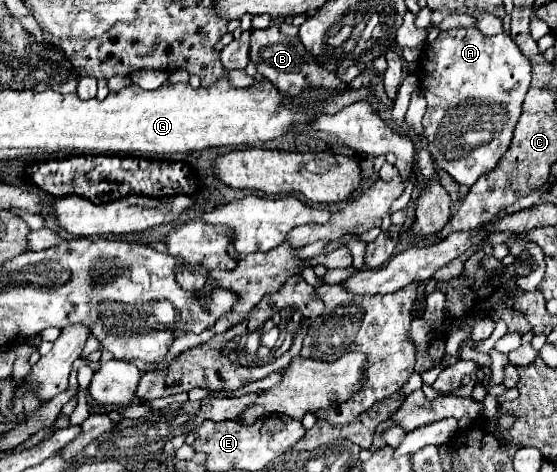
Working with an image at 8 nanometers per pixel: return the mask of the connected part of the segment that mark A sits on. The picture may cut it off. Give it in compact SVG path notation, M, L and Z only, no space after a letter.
M476 27L472 29L448 29L442 31L422 53L420 57L420 75L422 75L422 93L428 101L428 111L424 115L424 137L428 141L428 151L436 165L452 175L460 185L472 187L478 177L486 171L492 171L502 155L510 147L518 115L522 113L522 101L530 87L530 61L518 51L518 45L510 35L484 35Z

